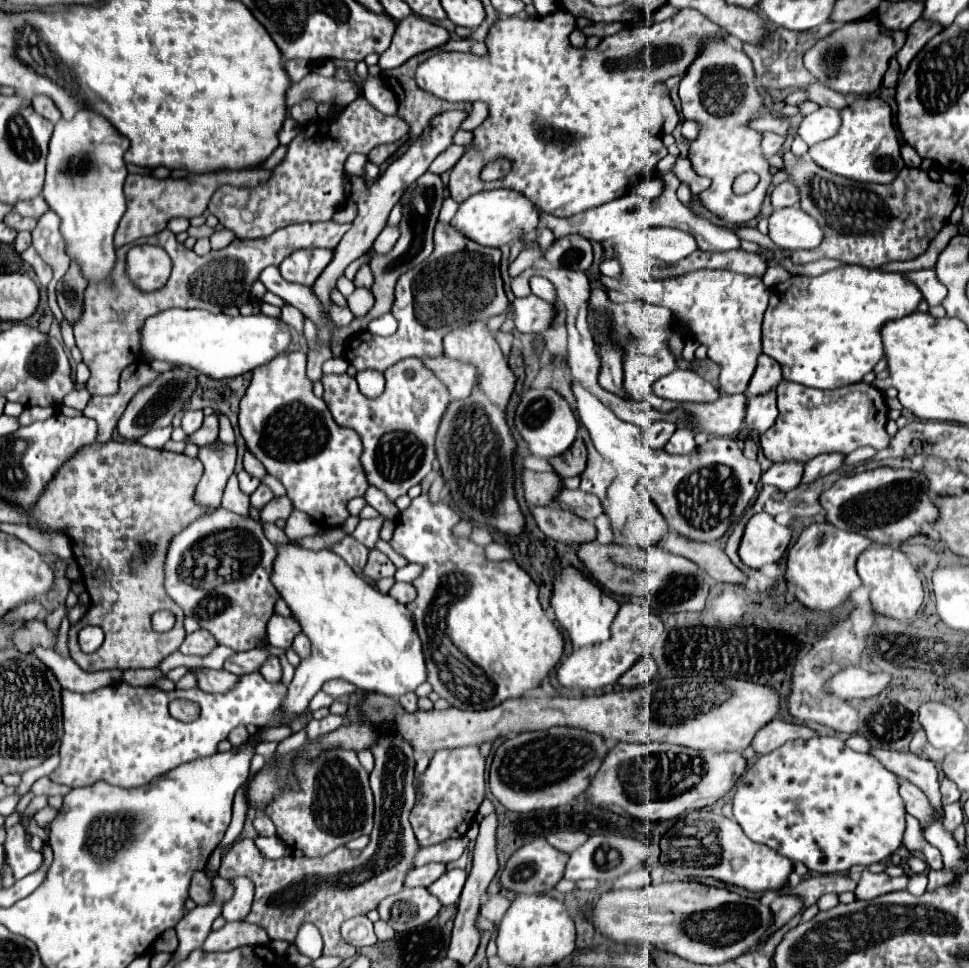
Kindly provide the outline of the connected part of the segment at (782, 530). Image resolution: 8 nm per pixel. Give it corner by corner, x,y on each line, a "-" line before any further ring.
756,513
744,531
740,543
740,559
754,569
768,563
778,563
788,549
792,533
788,527
774,521
768,513

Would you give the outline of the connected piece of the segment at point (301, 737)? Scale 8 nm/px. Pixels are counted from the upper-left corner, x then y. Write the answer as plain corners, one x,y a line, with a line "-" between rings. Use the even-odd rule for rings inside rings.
300,729
298,733
286,737
284,741
280,741
278,749
276,749
276,755
288,755
288,753
294,753
298,751
302,745
306,743
306,735
304,735
304,729

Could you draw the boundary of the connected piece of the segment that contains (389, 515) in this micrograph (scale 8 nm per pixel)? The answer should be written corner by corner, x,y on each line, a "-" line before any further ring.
368,487
368,491
366,491
366,501
368,501
368,505
372,505
380,515
384,515
386,519
396,519
396,515
398,515
398,509
396,509
396,505
380,491
380,489
376,489
376,487

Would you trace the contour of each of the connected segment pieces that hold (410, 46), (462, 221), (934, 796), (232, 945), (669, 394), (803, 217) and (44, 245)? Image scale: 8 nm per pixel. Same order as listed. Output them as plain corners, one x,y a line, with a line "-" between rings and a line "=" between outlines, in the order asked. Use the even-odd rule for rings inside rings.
408,15
396,27
392,45
379,56
378,65
382,70
392,70
406,63
410,57
442,47
450,39
448,29
430,23
428,19
=
494,189
476,193
470,199
466,199
456,217
452,219
452,225
458,231
464,231
468,239
474,239
480,245
486,247
502,247
510,245
516,239
520,239
520,231
534,231
540,223
540,211
518,191
512,189
=
872,747
870,753
876,755
886,769
896,771
900,777
908,779
912,785
922,789
932,805
942,805
938,791
938,771
930,759
912,751
894,751
880,747
=
234,921
234,923
226,923
218,931
210,931
202,949
204,951
228,951
228,949
236,949
242,945
268,945
268,943
270,943
270,937
262,927
254,923
=
676,369
654,383
654,393
676,403
712,403
722,397
722,391
702,379
694,371
=
788,207
788,209
776,209
770,215
770,233
768,237
780,247
780,249
816,249
822,239
824,231
812,219
806,215
800,207
=
48,211
38,221
36,229
32,231
32,245
34,245
36,253
54,269
54,279
48,285
48,301
50,301
52,313
60,325
64,317
56,303
56,283
66,275
66,271
70,267
70,259
66,253
64,237
60,235
60,217
54,211

